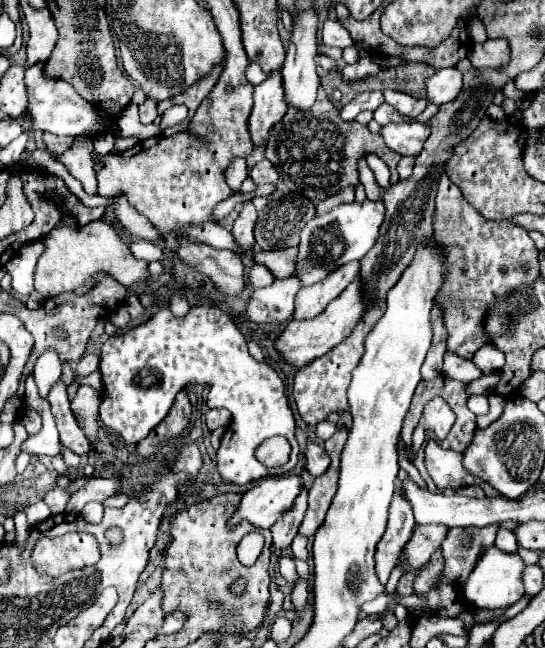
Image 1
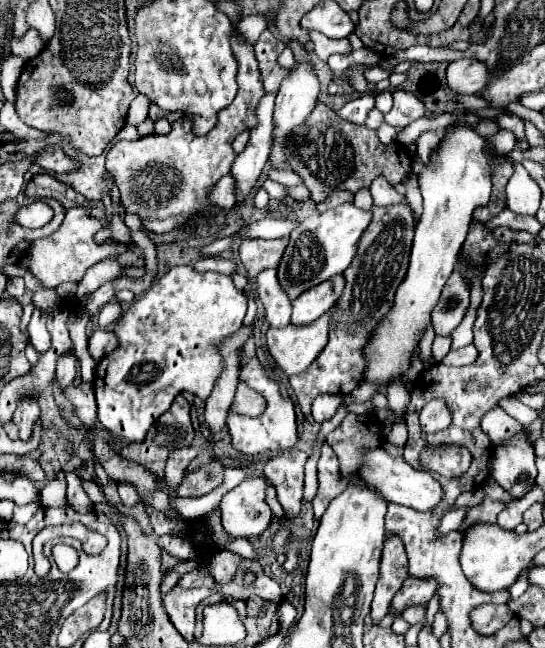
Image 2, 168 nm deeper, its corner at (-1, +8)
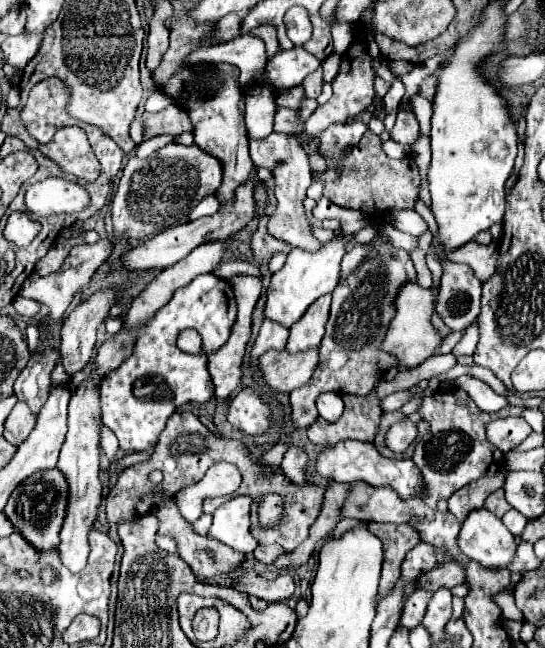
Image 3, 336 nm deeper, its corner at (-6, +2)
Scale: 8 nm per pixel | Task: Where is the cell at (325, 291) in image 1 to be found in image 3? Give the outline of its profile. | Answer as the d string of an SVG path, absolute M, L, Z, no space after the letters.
M325 294L317 302L313 302L313 306L309 306L299 322L291 326L291 334L285 346L289 352L303 352L321 344L321 338L325 334L325 322L329 318L329 306L331 294Z

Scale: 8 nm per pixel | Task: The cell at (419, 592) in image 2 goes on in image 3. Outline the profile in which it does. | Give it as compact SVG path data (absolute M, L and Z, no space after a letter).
M459 562L443 564L443 566L437 566L429 572L425 572L417 582L419 582L419 588L431 590L431 592L435 592L439 586L453 588L453 586L465 582L465 566L461 566Z

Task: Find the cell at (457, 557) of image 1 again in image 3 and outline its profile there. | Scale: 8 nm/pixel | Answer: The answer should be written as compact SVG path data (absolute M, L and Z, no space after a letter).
M499 488L497 492L493 492L493 494L489 494L489 498L485 500L485 508L487 510L491 510L495 516L503 516L507 510L511 510L511 506L509 506L509 502L505 500L505 492Z

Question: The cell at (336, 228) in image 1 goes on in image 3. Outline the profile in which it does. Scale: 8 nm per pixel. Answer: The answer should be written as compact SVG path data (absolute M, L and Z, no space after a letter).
M341 240L325 244L317 252L293 248L289 252L285 266L277 274L271 276L271 284L267 288L267 302L265 302L263 318L277 322L285 328L291 328L319 296L333 292L333 288L337 286L339 264L341 264L343 256L345 256L345 242L341 242Z

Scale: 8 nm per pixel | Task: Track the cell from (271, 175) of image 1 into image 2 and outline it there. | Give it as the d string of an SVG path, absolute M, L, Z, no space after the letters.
M276 168L268 170L268 178L282 184L282 186L296 186L300 184L300 176L294 174L292 170L284 170L284 172L276 172Z

